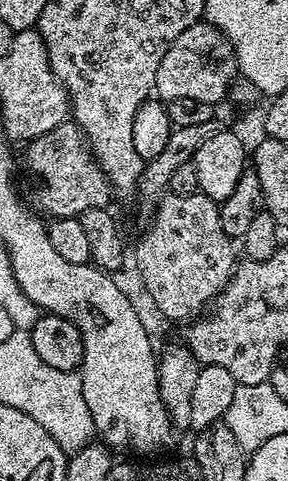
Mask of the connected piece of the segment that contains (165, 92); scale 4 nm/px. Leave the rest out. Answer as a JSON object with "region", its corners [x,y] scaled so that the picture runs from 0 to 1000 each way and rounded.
{"region":[[[719,44],[660,52],[646,69],[618,77],[576,102],[563,135],[549,135],[538,195],[559,208],[587,210],[618,202],[660,202],[663,208],[760,216],[792,195],[792,181],[826,154],[819,112],[806,106],[788,77]]]}

